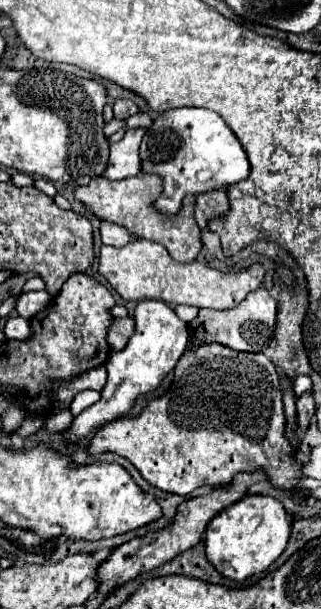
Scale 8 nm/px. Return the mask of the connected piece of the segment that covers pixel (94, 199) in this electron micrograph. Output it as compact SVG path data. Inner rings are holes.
M138 175L138 177L122 179L122 181L108 181L108 179L98 177L98 179L92 179L86 187L78 187L74 191L74 197L82 201L90 211L94 211L98 219L120 223L128 227L136 237L150 239L150 241L164 245L168 253L180 263L194 261L202 249L202 239L200 239L202 231L194 219L196 197L186 195L186 199L182 201L184 207L180 209L180 213L174 219L164 219L164 215L156 213L150 205L156 195L160 195L160 181L154 175Z

